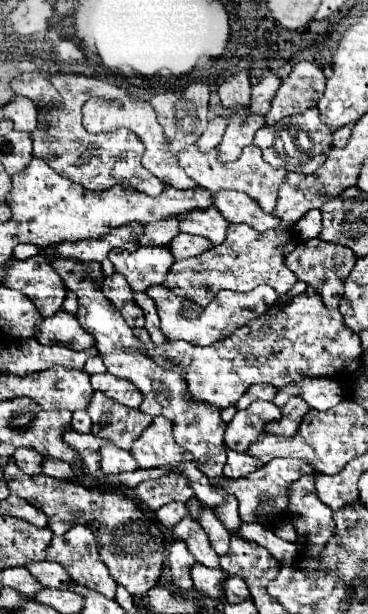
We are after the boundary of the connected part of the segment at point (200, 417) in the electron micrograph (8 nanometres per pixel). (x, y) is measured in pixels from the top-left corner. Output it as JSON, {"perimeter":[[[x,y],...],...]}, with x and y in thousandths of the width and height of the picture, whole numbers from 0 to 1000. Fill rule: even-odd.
{"perimeter":[[[130,419],[136,432],[158,438],[158,448],[168,451],[174,464],[212,480],[212,523],[228,539],[261,549],[261,565],[272,572],[272,581],[310,614],[359,621],[391,643],[391,656],[380,669],[424,679],[440,676],[467,686],[473,692],[473,715],[478,721],[516,735],[538,764],[582,787],[592,787],[592,777],[603,774],[603,761],[614,754],[614,735],[609,735],[609,702],[614,689],[598,682],[598,669],[582,666],[582,660],[560,656],[511,656],[500,653],[505,640],[505,621],[495,604],[478,594],[462,594],[462,601],[424,594],[402,578],[391,578],[380,555],[364,549],[359,536],[342,529],[321,503],[277,484],[277,474],[266,471],[283,458],[283,445],[266,425],[250,425],[250,432],[234,432],[234,425],[163,425],[163,419]],[[375,565],[375,568],[353,568]]]}

